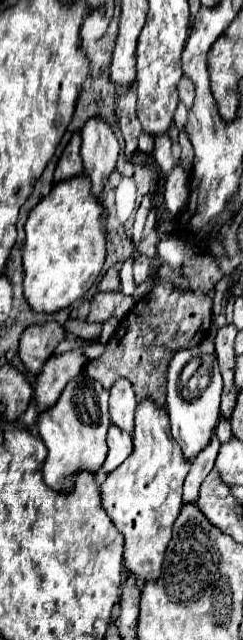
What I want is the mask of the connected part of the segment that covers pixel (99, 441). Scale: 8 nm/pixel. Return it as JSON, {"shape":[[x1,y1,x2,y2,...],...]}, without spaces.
{"shape":[[79,374,69,380,61,398,53,408,39,414,37,426,43,444,47,446,47,460,43,466,43,480,55,492,71,492,75,488,75,476,83,470,97,474,107,456,107,428,111,424,107,410,109,392,97,384,97,380,89,380]]}

